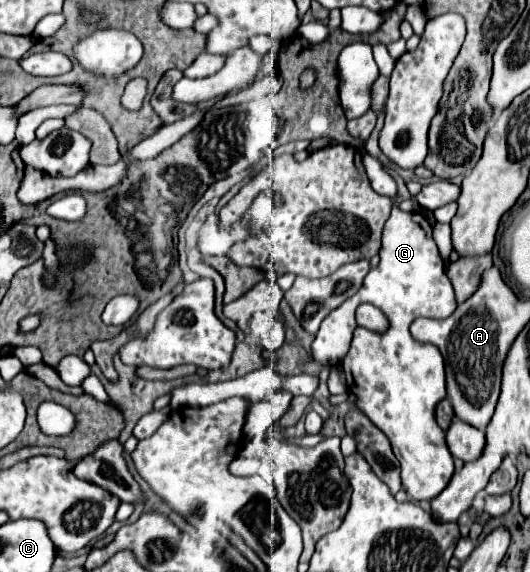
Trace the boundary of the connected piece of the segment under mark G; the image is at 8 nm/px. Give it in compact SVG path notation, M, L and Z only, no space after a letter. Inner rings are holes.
M365 152L363 166L371 188L393 200L393 210L383 230L381 260L379 266L365 276L359 292L323 320L311 344L311 360L331 366L343 360L341 368L347 374L347 388L355 396L355 406L389 438L401 464L401 482L409 498L433 500L453 476L453 458L445 446L445 432L435 424L435 406L447 394L445 370L437 346L413 340L409 326L415 318L449 318L457 308L457 300L445 272L444 260L431 238L431 224L423 214L409 214L397 206L397 184L379 158ZM415 220L419 220L419 224ZM365 302L387 314L391 324L387 334L375 334L355 324L355 310Z

